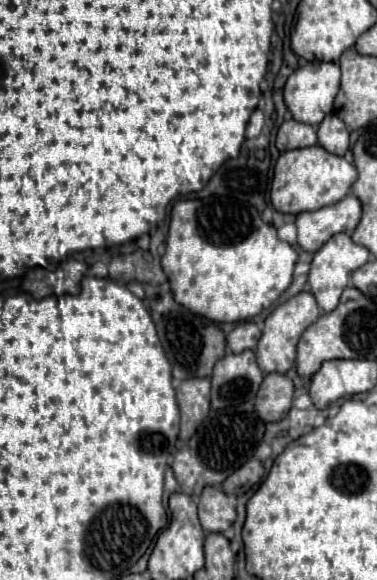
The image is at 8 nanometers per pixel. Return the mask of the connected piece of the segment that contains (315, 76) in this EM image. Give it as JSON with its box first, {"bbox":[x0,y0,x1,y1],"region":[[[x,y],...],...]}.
{"bbox":[285,62,339,126],"region":[[[309,62],[303,68],[297,68],[287,84],[285,84],[285,104],[291,110],[293,118],[299,122],[317,126],[331,110],[333,110],[333,100],[339,90],[339,66],[333,62]]]}

